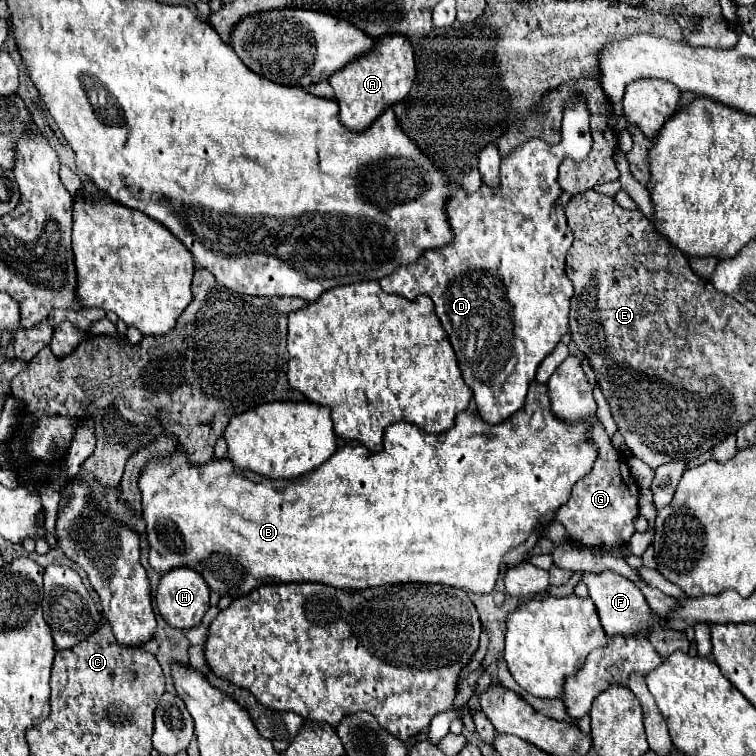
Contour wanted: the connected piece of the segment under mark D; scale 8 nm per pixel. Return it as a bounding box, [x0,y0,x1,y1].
[380,113,592,423]

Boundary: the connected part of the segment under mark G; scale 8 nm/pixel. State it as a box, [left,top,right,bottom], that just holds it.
[556,423,640,547]

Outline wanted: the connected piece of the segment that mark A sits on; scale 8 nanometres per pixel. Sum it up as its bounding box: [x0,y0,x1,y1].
[328,33,416,131]

